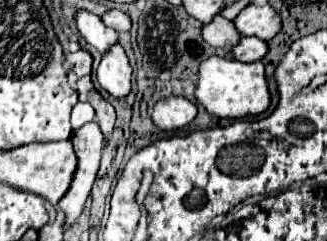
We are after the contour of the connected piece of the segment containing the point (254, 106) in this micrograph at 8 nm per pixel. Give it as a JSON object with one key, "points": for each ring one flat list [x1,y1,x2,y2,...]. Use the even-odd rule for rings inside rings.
{"points":[[211,56,201,62,199,66,199,80,195,88,195,98,205,110,217,118,245,118,257,116,267,110,269,106,269,90,265,82,265,68,261,62,239,62,227,60,221,56]]}

